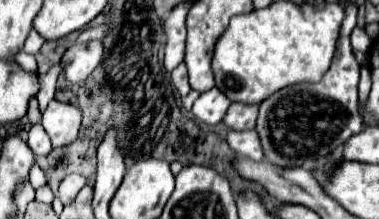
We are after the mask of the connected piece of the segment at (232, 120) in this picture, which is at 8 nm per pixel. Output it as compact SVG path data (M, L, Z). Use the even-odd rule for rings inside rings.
M231 103L231 107L229 107L223 123L229 129L237 129L237 131L255 129L257 111L259 111L259 107L255 107L255 105L235 105L235 103Z

